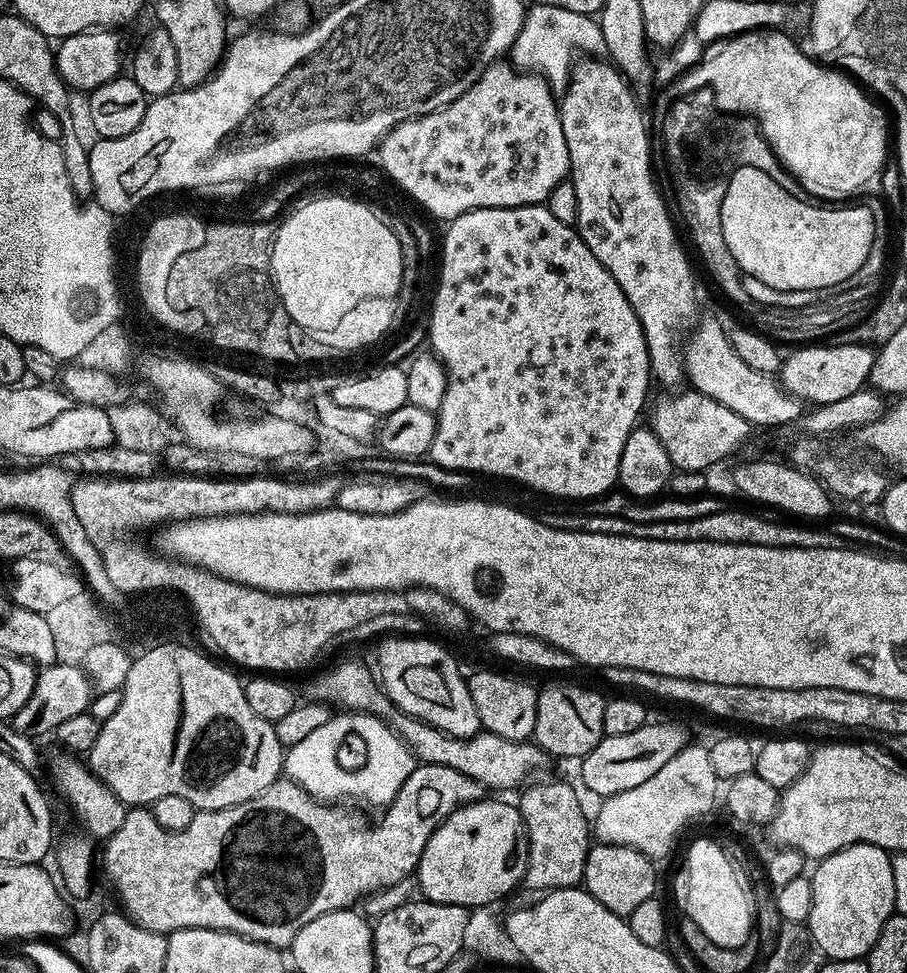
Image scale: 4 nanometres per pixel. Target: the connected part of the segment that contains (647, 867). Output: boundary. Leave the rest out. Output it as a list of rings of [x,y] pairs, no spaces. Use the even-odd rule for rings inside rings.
[[[593,843],[586,854],[586,870],[582,887],[595,900],[602,902],[606,910],[616,916],[627,918],[634,914],[636,907],[646,898],[656,896],[657,865],[648,859],[646,854],[634,850],[630,846],[614,846],[613,844]]]

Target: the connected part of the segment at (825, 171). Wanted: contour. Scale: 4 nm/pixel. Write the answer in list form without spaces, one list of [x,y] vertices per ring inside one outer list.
[[[757,30],[744,32],[740,36],[729,36],[726,40],[718,40],[716,43],[705,47],[704,57],[701,58],[700,63],[694,68],[687,69],[681,75],[684,77],[676,84],[677,90],[680,91],[677,93],[696,94],[699,88],[712,88],[713,94],[716,95],[716,100],[714,100],[715,107],[719,108],[720,111],[735,112],[755,120],[760,125],[760,133],[764,136],[765,142],[772,148],[773,157],[788,169],[789,174],[804,187],[805,193],[809,197],[815,198],[820,202],[844,202],[847,201],[844,200],[847,196],[852,196],[855,192],[862,191],[883,170],[884,159],[887,156],[889,159],[890,156],[890,120],[889,117],[888,120],[884,117],[885,109],[851,75],[845,74],[843,71],[813,58],[807,51],[805,52],[784,33],[784,30]]]

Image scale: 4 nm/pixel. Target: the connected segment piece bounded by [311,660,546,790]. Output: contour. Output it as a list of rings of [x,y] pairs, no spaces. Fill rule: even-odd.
[[[340,660],[329,672],[322,673],[312,684],[311,699],[328,706],[337,704],[340,707],[337,709],[340,710],[367,712],[370,716],[379,716],[381,720],[392,725],[419,763],[441,764],[454,770],[462,770],[462,774],[470,774],[470,778],[474,778],[488,790],[516,787],[519,789],[529,779],[527,776],[546,760],[544,749],[535,742],[498,738],[498,734],[483,730],[475,736],[448,736],[434,726],[406,715],[377,686],[373,671],[371,674],[360,660]]]

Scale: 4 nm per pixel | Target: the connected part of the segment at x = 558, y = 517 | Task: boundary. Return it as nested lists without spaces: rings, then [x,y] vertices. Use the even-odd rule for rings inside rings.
[[[725,507],[714,514],[706,514],[706,518],[694,518],[693,520],[675,520],[674,522],[656,522],[656,523],[638,523],[626,522],[626,518],[614,518],[613,516],[589,516],[579,514],[575,516],[572,512],[548,512],[543,513],[542,519],[546,526],[557,528],[558,530],[570,530],[571,532],[593,532],[594,534],[614,534],[615,536],[630,536],[636,538],[650,538],[651,540],[723,540],[725,542],[739,542],[741,544],[751,543],[751,540],[757,544],[763,542],[782,542],[782,548],[802,548],[802,549],[848,549],[853,547],[850,539],[838,535],[834,530],[814,530],[812,528],[802,528],[790,524],[782,524],[772,520],[763,520],[760,516],[755,516],[752,512],[743,512],[740,508]]]

